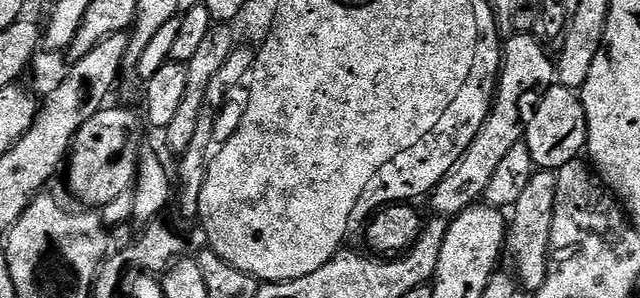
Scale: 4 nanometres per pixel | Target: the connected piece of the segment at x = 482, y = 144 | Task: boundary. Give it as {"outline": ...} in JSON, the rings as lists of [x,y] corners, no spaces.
{"outline":[[[518,33],[504,42],[501,72],[489,117],[475,135],[471,147],[463,151],[455,167],[451,167],[451,171],[447,171],[445,178],[433,188],[431,200],[434,214],[452,219],[463,210],[478,204],[491,183],[492,173],[499,168],[499,162],[507,156],[511,147],[515,147],[515,143],[524,138],[530,113],[537,108],[541,96],[555,84],[554,58],[545,54],[540,43],[536,36],[528,33]]]}

